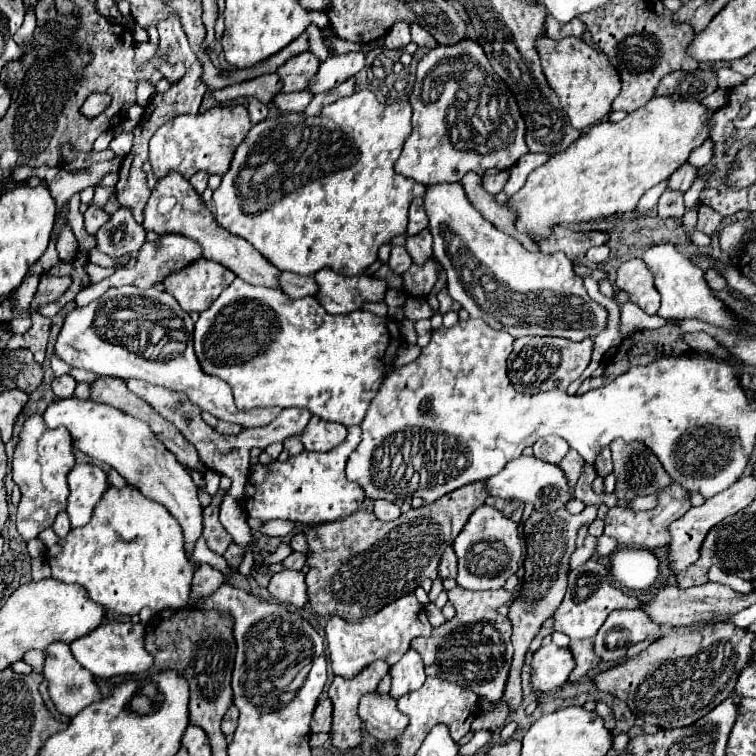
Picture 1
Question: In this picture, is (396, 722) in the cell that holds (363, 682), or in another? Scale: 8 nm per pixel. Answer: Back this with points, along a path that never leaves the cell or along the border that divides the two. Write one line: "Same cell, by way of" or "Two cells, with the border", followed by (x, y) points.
Two cells, with the border (364, 731), (362, 720), (358, 715), (359, 702), (365, 694), (370, 694), (371, 692), (377, 690)

